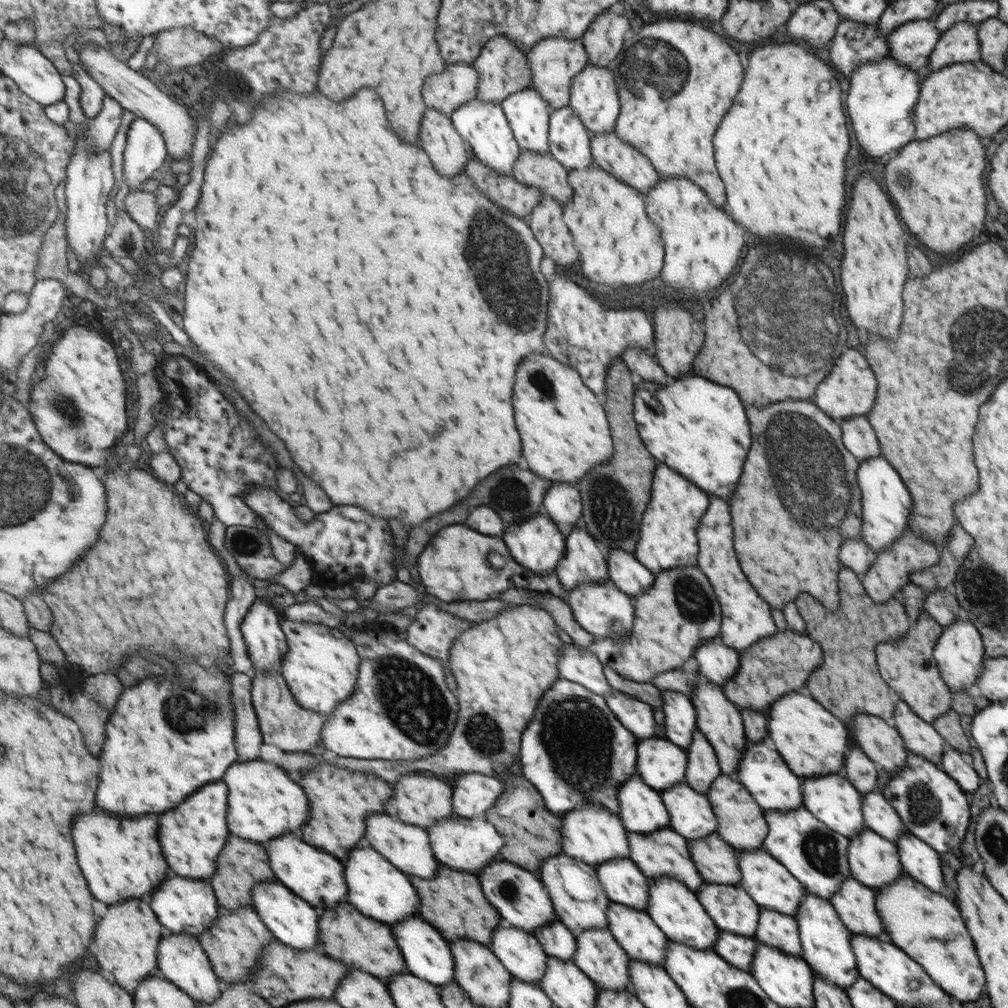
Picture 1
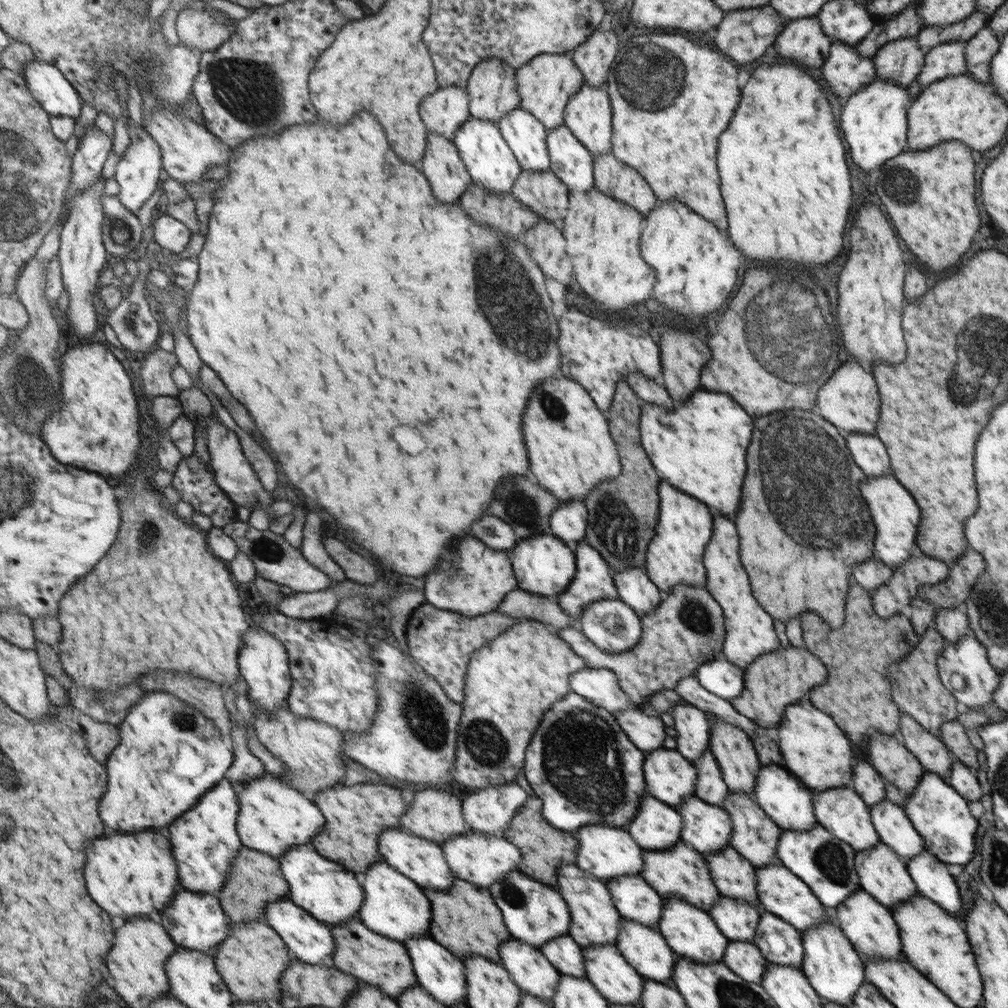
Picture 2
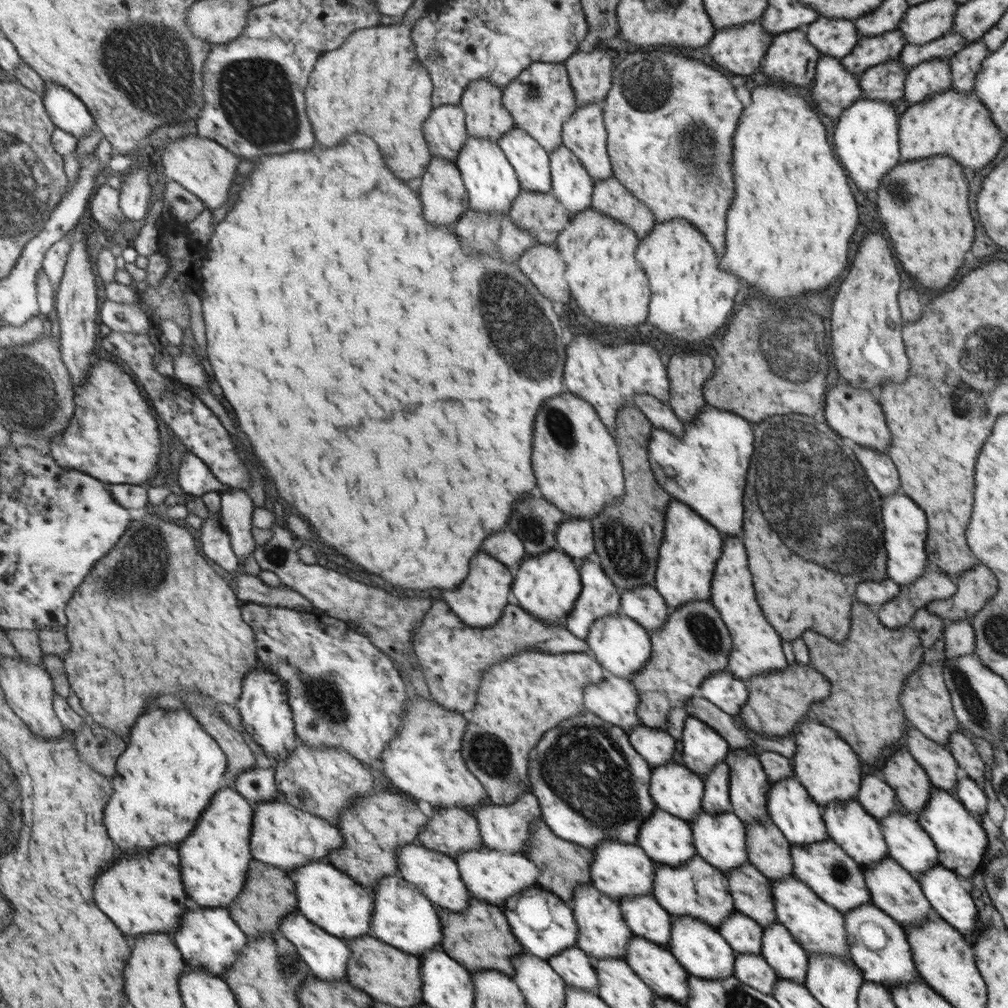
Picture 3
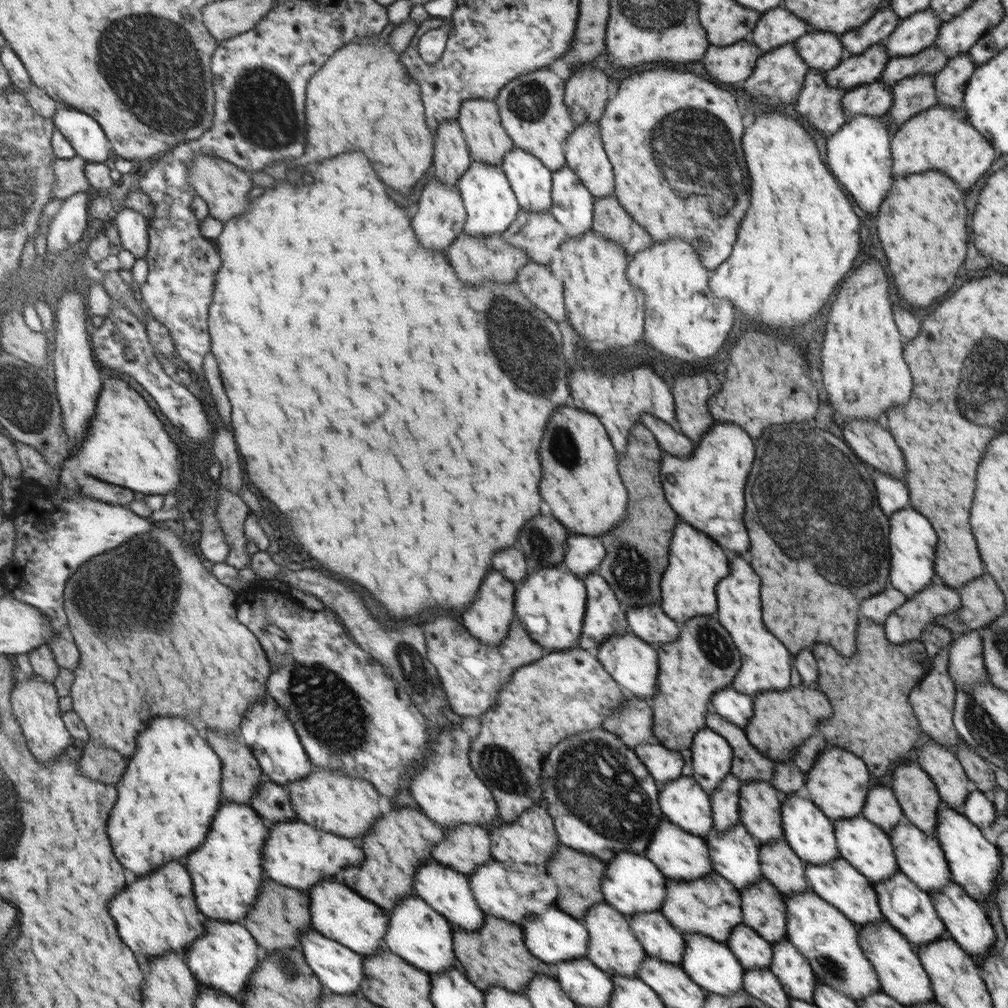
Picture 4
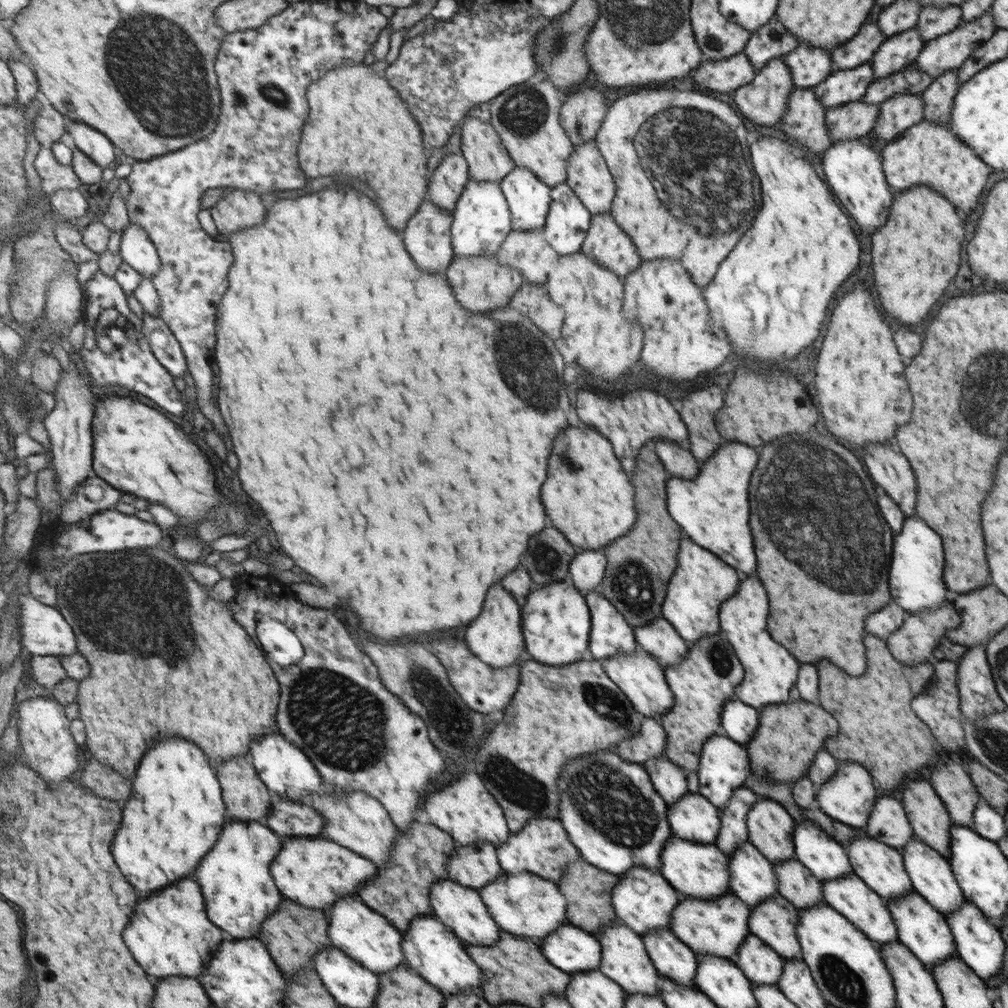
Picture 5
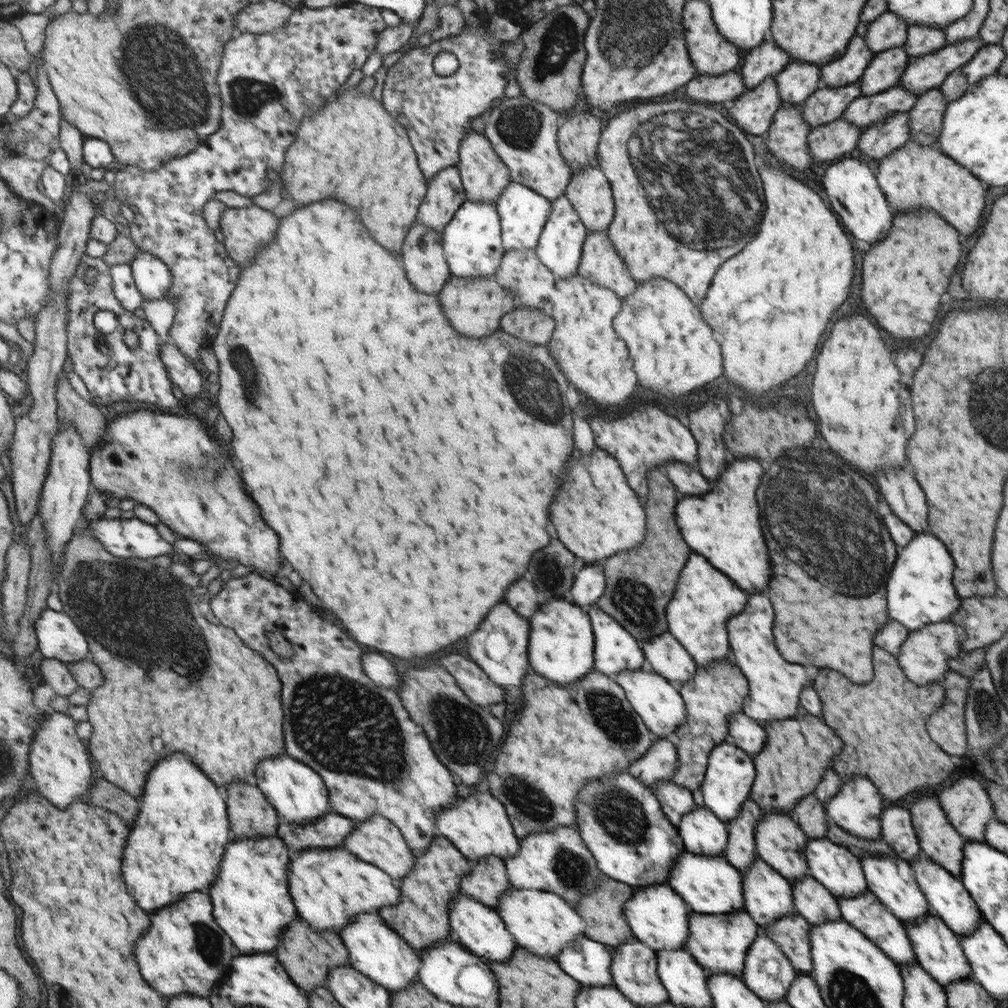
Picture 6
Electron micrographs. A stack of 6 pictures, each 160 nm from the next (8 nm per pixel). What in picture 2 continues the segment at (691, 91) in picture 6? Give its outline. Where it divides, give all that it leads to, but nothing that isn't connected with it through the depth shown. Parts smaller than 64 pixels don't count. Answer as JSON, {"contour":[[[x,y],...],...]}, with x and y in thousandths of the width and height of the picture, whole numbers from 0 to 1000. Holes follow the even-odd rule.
{"contour":[[[761,4],[758,7],[749,7],[742,9],[733,9],[719,13],[713,26],[710,28],[707,44],[711,44],[711,48],[715,48],[715,52],[719,56],[727,56],[725,60],[731,63],[743,63],[748,62],[757,55],[761,50],[761,46],[767,45],[769,38],[775,33],[779,27],[779,20],[776,16],[768,11],[768,8]]]}

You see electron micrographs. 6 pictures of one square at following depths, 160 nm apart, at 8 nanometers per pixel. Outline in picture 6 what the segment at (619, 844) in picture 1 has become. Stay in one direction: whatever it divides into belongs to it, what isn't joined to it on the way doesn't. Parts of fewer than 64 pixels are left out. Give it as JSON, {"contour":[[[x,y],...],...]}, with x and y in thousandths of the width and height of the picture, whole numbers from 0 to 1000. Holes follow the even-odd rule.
{"contour":[[[661,876],[632,880],[627,886],[628,893],[620,897],[619,912],[624,913],[624,921],[628,921],[628,931],[649,944],[679,941],[683,930],[682,910],[686,905],[679,892]]]}

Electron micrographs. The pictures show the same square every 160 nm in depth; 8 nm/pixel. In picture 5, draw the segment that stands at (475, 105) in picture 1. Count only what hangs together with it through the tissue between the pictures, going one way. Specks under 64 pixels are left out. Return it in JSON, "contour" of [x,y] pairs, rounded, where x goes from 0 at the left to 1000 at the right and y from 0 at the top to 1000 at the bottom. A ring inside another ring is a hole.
{"contour":[[[466,178],[450,208],[449,244],[453,253],[460,255],[489,253],[507,228],[507,211],[496,183]]]}

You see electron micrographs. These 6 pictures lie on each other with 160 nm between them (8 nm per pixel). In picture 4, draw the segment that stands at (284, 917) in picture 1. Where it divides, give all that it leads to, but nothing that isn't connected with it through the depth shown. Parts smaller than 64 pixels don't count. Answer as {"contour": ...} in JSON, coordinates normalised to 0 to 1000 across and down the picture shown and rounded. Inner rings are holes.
{"contour":[[[305,922],[298,932],[302,949],[313,965],[314,970],[321,977],[323,983],[334,985],[338,988],[358,986],[358,977],[362,970],[362,948],[333,933],[327,932],[314,922]]]}

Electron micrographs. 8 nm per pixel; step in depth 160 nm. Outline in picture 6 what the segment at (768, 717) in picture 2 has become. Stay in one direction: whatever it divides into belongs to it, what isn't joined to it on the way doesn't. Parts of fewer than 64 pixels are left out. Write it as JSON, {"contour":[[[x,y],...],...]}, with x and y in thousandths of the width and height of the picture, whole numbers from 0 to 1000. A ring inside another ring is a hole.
{"contour":[[[803,707],[779,714],[766,714],[756,721],[760,731],[755,744],[745,750],[749,756],[750,770],[743,792],[753,799],[755,806],[786,808],[793,794],[809,786],[826,748],[830,748],[836,738],[814,712]]]}

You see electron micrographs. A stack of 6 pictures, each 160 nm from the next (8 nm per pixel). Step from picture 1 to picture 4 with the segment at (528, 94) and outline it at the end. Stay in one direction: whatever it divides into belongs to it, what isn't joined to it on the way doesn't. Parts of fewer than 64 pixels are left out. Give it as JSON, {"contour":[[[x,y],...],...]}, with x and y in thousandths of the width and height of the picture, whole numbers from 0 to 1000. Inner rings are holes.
{"contour":[[[507,147],[496,164],[505,180],[516,206],[522,209],[543,209],[545,206],[545,168],[525,150]]]}

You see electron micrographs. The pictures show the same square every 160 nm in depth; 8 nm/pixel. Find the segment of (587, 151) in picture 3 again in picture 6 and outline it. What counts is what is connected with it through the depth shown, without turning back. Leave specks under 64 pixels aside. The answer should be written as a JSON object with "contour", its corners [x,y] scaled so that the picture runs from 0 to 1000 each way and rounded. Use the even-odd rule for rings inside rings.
{"contour":[[[582,165],[566,172],[566,181],[560,193],[584,230],[603,226],[609,202],[604,180],[593,165]]]}

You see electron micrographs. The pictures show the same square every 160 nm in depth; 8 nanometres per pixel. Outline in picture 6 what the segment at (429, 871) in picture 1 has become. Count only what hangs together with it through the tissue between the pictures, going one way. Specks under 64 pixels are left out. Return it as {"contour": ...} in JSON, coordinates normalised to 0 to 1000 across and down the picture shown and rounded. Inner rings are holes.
{"contour":[[[461,885],[455,886],[446,895],[446,914],[448,925],[454,929],[456,937],[473,948],[478,949],[479,952],[502,953],[513,939],[508,926],[500,920],[500,914],[496,912],[496,908],[485,898],[469,892]]]}

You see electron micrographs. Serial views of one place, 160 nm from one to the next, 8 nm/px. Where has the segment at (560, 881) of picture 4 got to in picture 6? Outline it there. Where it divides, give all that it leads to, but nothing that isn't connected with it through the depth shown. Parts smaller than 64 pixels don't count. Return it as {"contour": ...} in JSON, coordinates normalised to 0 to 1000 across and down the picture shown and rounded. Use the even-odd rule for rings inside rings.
{"contour":[[[602,870],[596,876],[591,877],[591,882],[585,886],[576,888],[570,897],[571,905],[579,912],[579,929],[603,940],[619,936],[628,931],[627,925],[619,912],[617,897],[626,889],[628,881],[616,874]]]}

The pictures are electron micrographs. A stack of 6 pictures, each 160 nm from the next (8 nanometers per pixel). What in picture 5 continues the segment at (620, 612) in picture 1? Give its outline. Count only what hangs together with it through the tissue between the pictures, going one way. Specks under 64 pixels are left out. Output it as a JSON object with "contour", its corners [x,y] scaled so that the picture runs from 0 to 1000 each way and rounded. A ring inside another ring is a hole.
{"contour":[[[632,640],[632,645],[625,650],[615,649],[608,650],[596,656],[599,666],[613,680],[616,687],[623,691],[627,697],[627,701],[639,711],[648,711],[654,713],[668,700],[666,684],[663,682],[662,673],[659,671],[659,664],[654,657],[650,655],[644,648],[639,647]]]}

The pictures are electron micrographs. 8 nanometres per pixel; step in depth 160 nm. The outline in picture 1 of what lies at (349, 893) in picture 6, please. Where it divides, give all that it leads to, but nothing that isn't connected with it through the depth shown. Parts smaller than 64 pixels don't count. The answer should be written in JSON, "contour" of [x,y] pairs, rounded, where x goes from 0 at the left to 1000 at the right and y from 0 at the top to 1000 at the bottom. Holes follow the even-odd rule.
{"contour":[[[260,753],[235,755],[226,762],[222,775],[227,783],[227,821],[231,827],[260,836],[285,826],[299,827],[308,811],[305,787],[287,772],[282,762]]]}

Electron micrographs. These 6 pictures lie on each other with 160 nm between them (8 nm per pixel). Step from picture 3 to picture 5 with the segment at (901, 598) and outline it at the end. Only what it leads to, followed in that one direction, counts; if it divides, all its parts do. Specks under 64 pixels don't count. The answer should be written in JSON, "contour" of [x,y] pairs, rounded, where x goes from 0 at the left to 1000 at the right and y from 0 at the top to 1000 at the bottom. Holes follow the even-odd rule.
{"contour":[[[939,597],[927,604],[898,610],[894,621],[889,626],[886,626],[877,638],[881,644],[886,645],[886,651],[890,651],[893,658],[907,660],[920,656],[926,659],[928,657],[925,651],[926,643],[930,643],[930,639],[936,638],[936,633],[938,633],[939,626],[942,623],[947,623],[951,618],[951,607],[943,597]]]}

